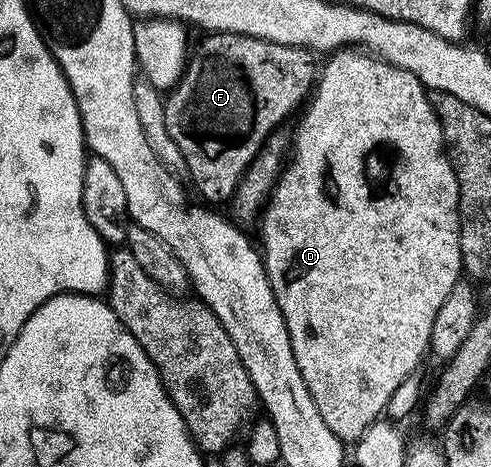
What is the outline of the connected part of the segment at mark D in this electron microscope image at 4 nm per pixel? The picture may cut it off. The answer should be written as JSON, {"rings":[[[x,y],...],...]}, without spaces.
{"rings":[[[343,47],[331,52],[327,57],[330,58],[327,59],[326,66],[323,69],[321,66],[320,72],[316,77],[316,84],[312,90],[312,96],[305,106],[305,109],[307,108],[306,114],[303,115],[302,122],[299,123],[294,137],[292,133],[292,156],[289,158],[288,164],[283,168],[282,172],[279,173],[278,181],[275,183],[273,189],[270,190],[269,198],[260,214],[260,226],[262,225],[260,252],[262,262],[266,265],[266,274],[270,280],[270,286],[276,295],[276,303],[280,307],[280,311],[284,315],[284,323],[288,327],[288,335],[292,343],[292,355],[296,355],[296,367],[300,367],[300,375],[304,375],[304,383],[308,387],[312,399],[316,399],[316,407],[324,418],[324,423],[328,423],[332,435],[336,435],[344,443],[356,443],[362,438],[364,431],[368,429],[370,424],[379,420],[386,413],[386,404],[392,399],[392,391],[396,391],[396,387],[400,387],[400,383],[404,383],[404,379],[415,376],[419,372],[417,370],[418,364],[421,363],[422,356],[427,356],[430,348],[432,323],[436,323],[436,311],[440,311],[440,306],[444,303],[444,299],[448,299],[448,291],[452,291],[454,284],[463,276],[461,249],[458,242],[458,184],[456,183],[456,175],[454,174],[452,163],[449,157],[446,156],[446,146],[442,144],[442,128],[438,122],[437,115],[434,113],[434,108],[430,106],[428,90],[426,86],[420,83],[420,79],[416,79],[416,75],[412,75],[395,65],[389,65],[381,57],[371,55],[369,52],[363,51],[358,47]]]}

